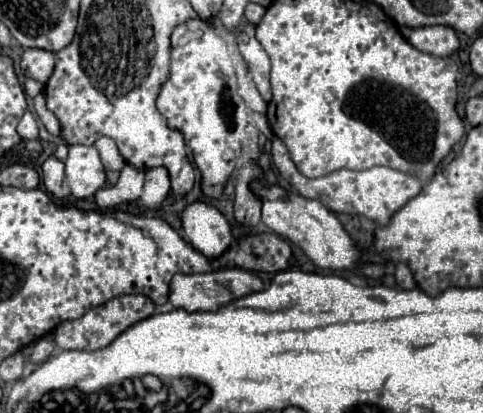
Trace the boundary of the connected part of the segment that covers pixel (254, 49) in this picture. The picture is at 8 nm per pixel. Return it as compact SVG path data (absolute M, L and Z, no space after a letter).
M246 24L246 28L238 34L238 48L242 58L246 60L250 74L266 102L270 102L270 58L260 46L260 42L254 38L254 24Z

